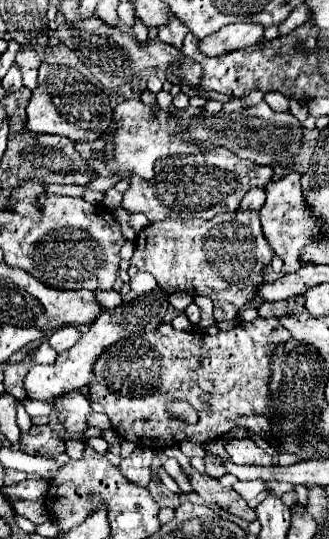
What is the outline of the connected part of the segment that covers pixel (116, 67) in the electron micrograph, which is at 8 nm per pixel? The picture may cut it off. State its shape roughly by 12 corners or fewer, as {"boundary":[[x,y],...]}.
{"boundary":[[100,22],[84,68],[40,66],[28,130],[94,142],[112,120],[108,92],[146,68],[200,66],[162,40]]}

